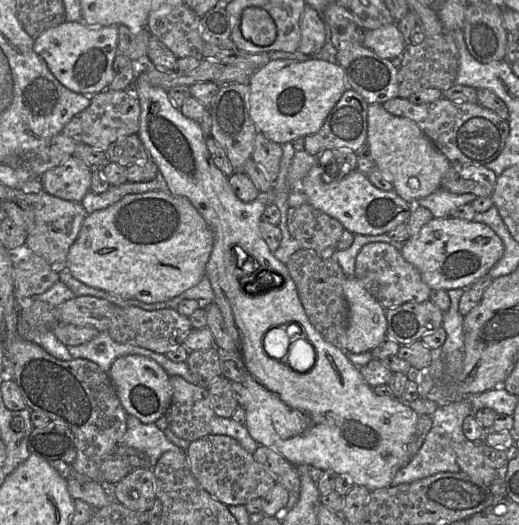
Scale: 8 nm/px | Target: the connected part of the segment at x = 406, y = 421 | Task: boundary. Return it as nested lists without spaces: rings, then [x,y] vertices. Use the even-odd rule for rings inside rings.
[[[144,72],[137,75],[131,88],[141,108],[137,135],[158,166],[169,192],[187,198],[214,233],[206,276],[215,294],[214,302],[222,312],[244,367],[243,385],[250,393],[250,401],[245,408],[245,426],[249,434],[257,443],[276,451],[293,465],[308,464],[322,470],[332,470],[338,475],[349,475],[355,484],[370,491],[388,487],[395,474],[411,460],[408,445],[413,439],[420,415],[401,399],[377,395],[345,351],[326,341],[312,325],[287,265],[274,256],[260,234],[263,212],[272,203],[270,193],[260,193],[250,202],[241,201],[230,186],[228,177],[214,164],[200,125],[182,114],[171,101],[168,92],[151,85]],[[276,327],[289,329],[286,334],[290,342],[297,336],[303,336],[312,344],[316,361],[311,370],[305,373],[293,370],[286,363],[286,353],[282,355],[282,351],[280,355],[283,361],[267,354],[263,338]]]

